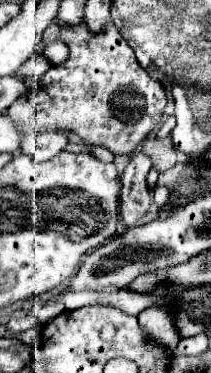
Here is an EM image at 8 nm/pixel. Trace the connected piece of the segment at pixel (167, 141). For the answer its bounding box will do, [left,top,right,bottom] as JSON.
[142,135,176,171]

